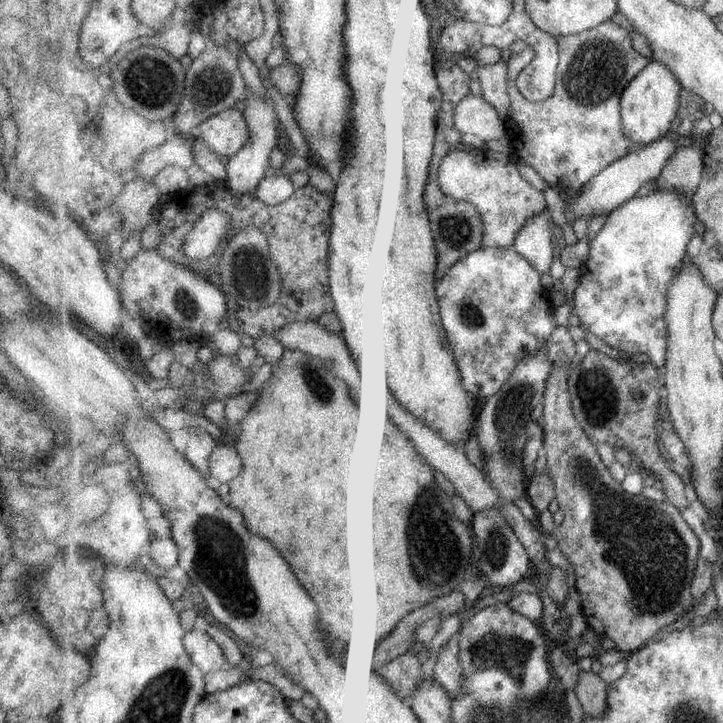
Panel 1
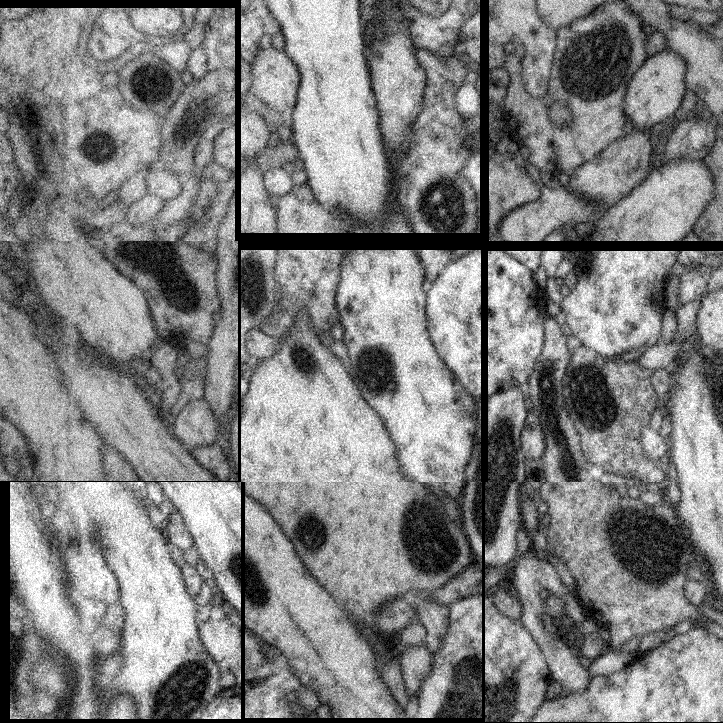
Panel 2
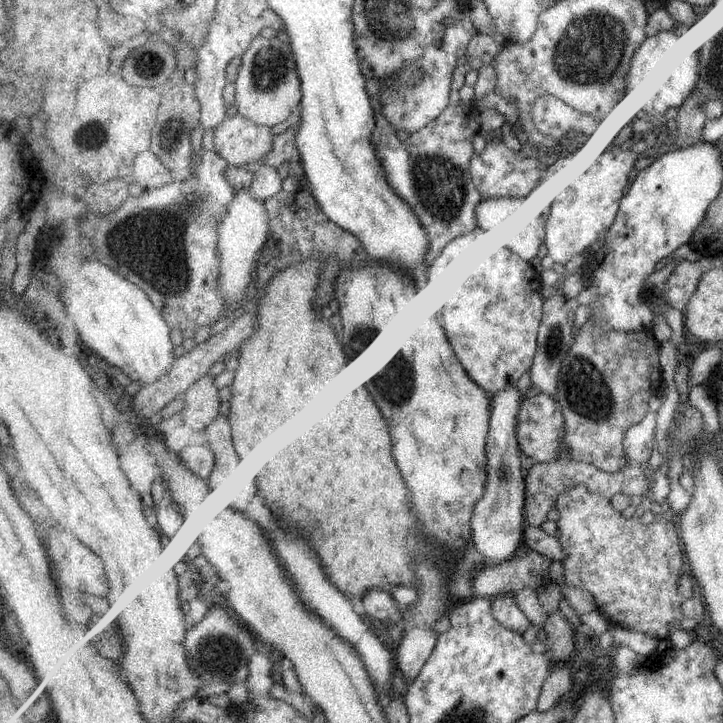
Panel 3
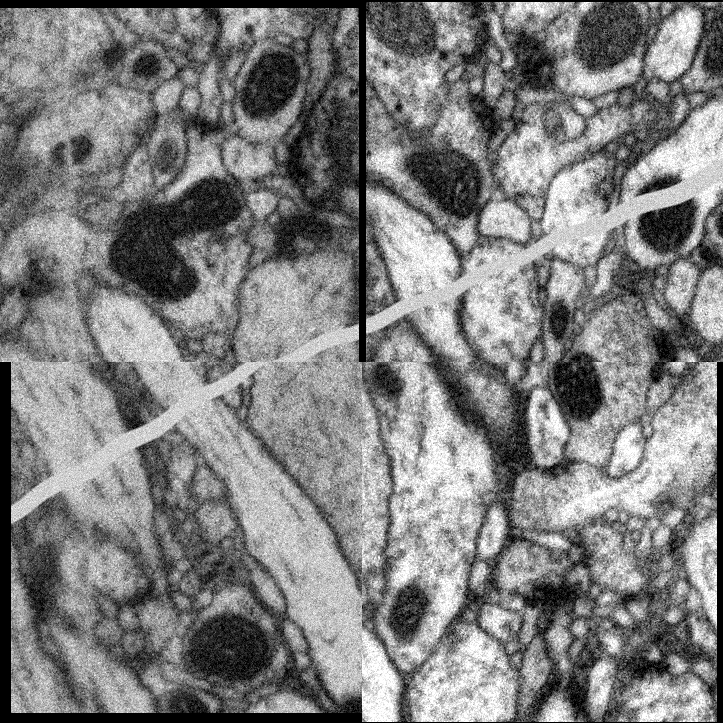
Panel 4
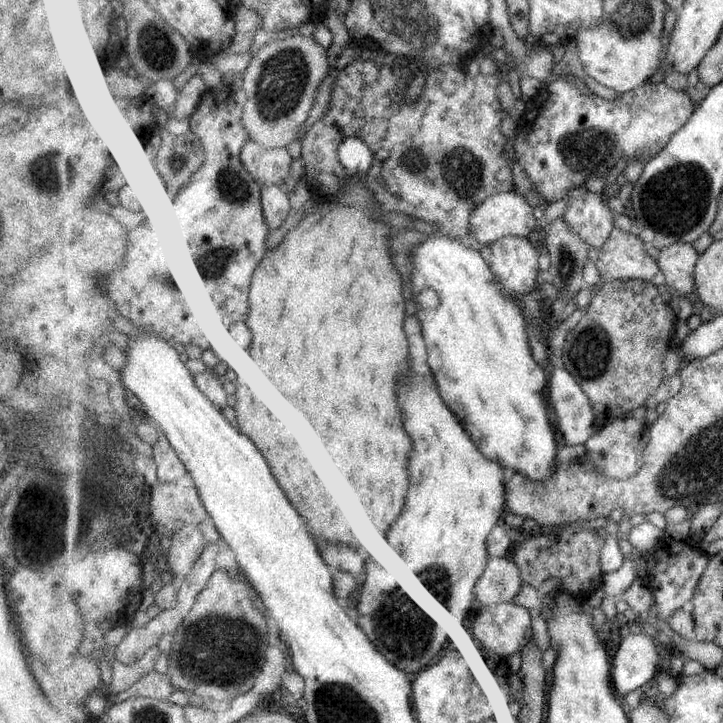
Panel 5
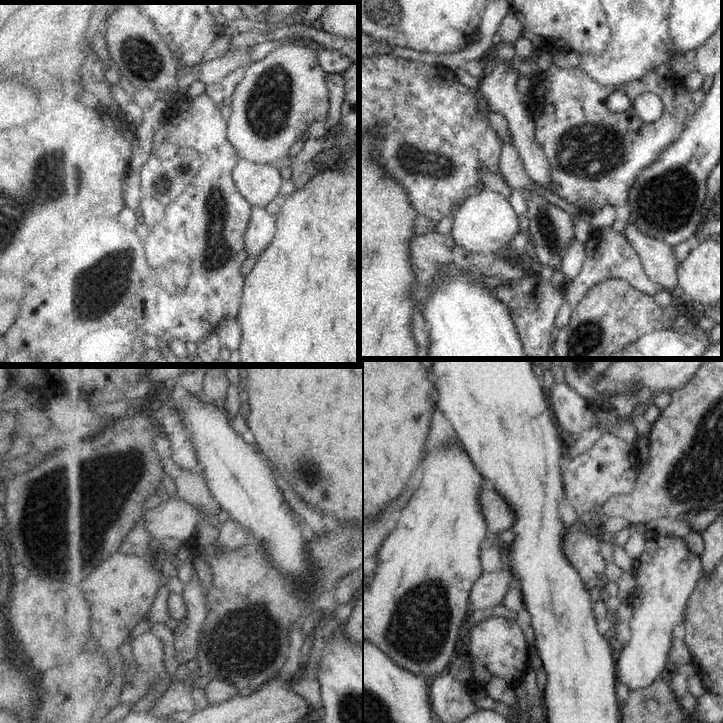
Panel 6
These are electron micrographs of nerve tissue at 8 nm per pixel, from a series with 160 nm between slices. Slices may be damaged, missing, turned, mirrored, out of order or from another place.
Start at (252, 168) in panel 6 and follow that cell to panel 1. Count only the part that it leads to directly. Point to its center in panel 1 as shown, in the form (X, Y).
(228, 132)

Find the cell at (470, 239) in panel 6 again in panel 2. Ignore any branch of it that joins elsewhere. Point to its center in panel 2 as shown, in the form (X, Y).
(527, 227)

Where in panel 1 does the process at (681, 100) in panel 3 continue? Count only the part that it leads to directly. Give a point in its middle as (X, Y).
(652, 101)

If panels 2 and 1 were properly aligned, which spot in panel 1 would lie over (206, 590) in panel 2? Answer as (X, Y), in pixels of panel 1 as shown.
(188, 594)

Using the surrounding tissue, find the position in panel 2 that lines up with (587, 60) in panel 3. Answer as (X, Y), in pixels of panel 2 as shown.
(600, 65)

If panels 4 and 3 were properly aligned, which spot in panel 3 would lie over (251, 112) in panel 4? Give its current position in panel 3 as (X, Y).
(250, 102)

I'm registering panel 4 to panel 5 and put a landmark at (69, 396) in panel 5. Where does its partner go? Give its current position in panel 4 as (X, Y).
(78, 378)

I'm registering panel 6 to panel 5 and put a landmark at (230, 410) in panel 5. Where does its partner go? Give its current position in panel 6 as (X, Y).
(236, 413)

